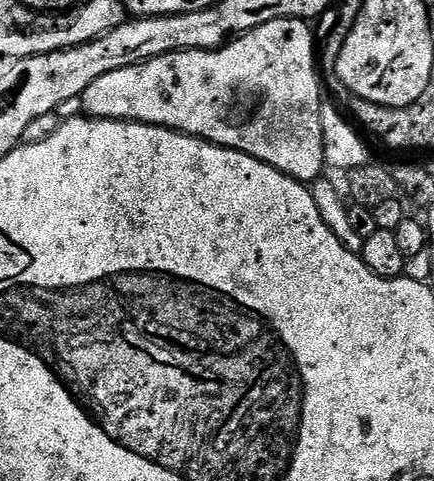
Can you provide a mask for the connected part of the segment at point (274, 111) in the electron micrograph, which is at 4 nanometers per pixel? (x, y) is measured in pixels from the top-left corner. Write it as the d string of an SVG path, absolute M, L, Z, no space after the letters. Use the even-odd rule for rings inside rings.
M302 18L273 20L218 50L178 50L136 66L117 68L117 72L108 72L85 88L82 113L97 119L143 122L146 126L164 126L178 134L192 134L214 146L240 150L298 182L314 184L324 177L327 166L323 139L325 99L315 67L317 38L307 26L310 25Z

